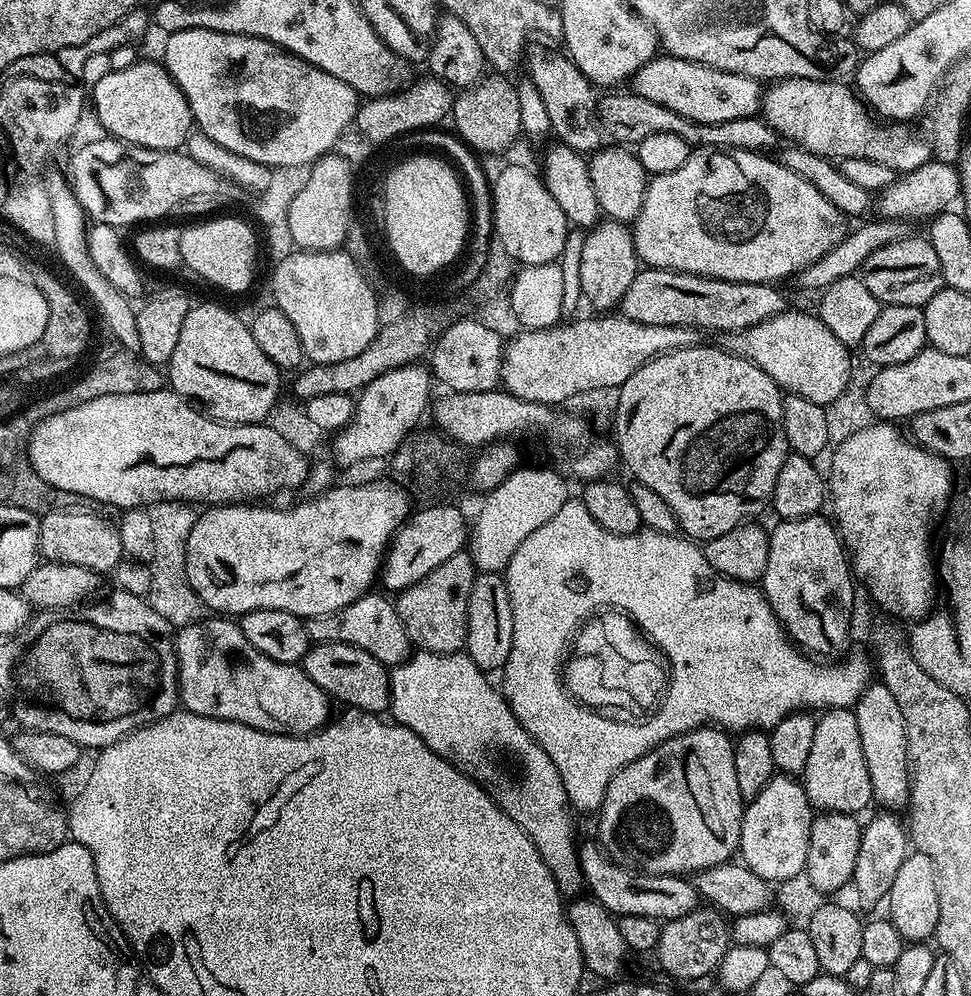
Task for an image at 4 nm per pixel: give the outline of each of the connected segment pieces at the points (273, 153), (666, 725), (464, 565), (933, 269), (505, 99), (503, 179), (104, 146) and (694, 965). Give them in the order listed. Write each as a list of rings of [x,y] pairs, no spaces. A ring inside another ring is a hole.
[[[209,28],[178,30],[177,32],[171,33],[165,40],[168,41],[164,44],[162,63],[165,70],[174,78],[176,85],[182,90],[182,94],[186,98],[186,102],[192,111],[195,127],[202,134],[206,134],[206,138],[214,138],[214,142],[218,142],[218,146],[230,150],[230,154],[238,154],[250,162],[260,162],[267,168],[273,170],[300,167],[303,169],[305,166],[315,164],[320,157],[329,155],[329,153],[335,149],[332,147],[339,142],[340,135],[342,135],[347,128],[351,129],[353,127],[356,118],[356,109],[359,108],[362,103],[358,93],[350,86],[346,86],[346,82],[342,82],[342,78],[334,78],[334,74],[326,74],[326,70],[322,70],[318,66],[314,66],[310,62],[298,58],[292,52],[287,52],[285,48],[280,48],[277,44],[272,44],[269,40],[254,38],[246,34],[215,32]]]
[[[570,498],[558,510],[558,514],[554,514],[554,518],[546,522],[546,526],[538,526],[538,530],[534,530],[534,534],[530,534],[530,538],[526,538],[526,542],[522,542],[518,550],[514,550],[514,558],[510,558],[506,569],[506,579],[514,614],[514,642],[510,646],[510,658],[506,658],[502,669],[502,691],[510,710],[514,710],[514,718],[518,718],[526,734],[530,734],[530,738],[534,738],[534,742],[538,742],[538,746],[542,746],[546,754],[550,754],[550,762],[558,766],[558,774],[562,778],[569,805],[577,813],[595,813],[604,801],[608,784],[614,774],[672,736],[681,736],[683,732],[692,732],[695,728],[705,726],[715,726],[732,734],[749,730],[770,730],[791,712],[817,710],[820,707],[828,710],[852,708],[874,676],[873,669],[871,672],[867,662],[860,656],[846,661],[845,664],[836,664],[840,662],[817,662],[805,655],[793,644],[780,625],[780,620],[764,597],[763,591],[759,587],[743,584],[740,580],[732,580],[729,576],[715,572],[710,562],[706,562],[704,549],[699,543],[680,534],[668,535],[645,528],[632,535],[614,534],[593,521],[580,498]]]
[[[467,551],[446,558],[438,570],[430,570],[422,582],[414,582],[395,597],[398,618],[417,649],[425,652],[459,652],[468,643],[468,607],[470,590],[477,578],[476,564]]]
[[[909,234],[898,242],[890,242],[890,246],[882,246],[882,250],[874,250],[874,254],[870,254],[870,258],[866,258],[862,269],[862,279],[866,290],[870,290],[870,294],[874,294],[874,298],[878,298],[881,305],[897,304],[898,306],[914,306],[919,308],[930,298],[934,298],[934,294],[938,294],[940,288],[945,287],[942,278],[942,266],[938,266],[938,254],[934,254],[934,246],[930,246],[927,238],[920,240],[915,234]]]
[[[492,74],[481,79],[480,83],[461,91],[452,101],[450,124],[455,135],[459,136],[473,152],[504,152],[519,136],[522,136],[522,106],[520,105],[520,93],[515,83],[511,84],[509,77],[504,74]]]
[[[512,164],[494,176],[490,187],[494,231],[503,237],[503,244],[515,263],[525,266],[559,261],[570,225],[543,179],[520,164]]]
[[[103,139],[82,145],[66,167],[68,184],[89,221],[140,226],[167,217],[164,215],[174,211],[179,204],[196,200],[199,196],[212,200],[215,196],[237,195],[238,189],[232,181],[202,166],[202,162],[196,162],[187,151],[163,152],[127,144],[125,140]]]
[[[697,906],[690,914],[669,920],[661,927],[654,959],[666,975],[676,980],[700,980],[719,969],[729,947],[729,917],[711,906]]]

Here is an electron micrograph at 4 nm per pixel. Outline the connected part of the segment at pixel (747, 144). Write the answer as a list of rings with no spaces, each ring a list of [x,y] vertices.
[[[612,90],[601,95],[598,100],[600,127],[609,137],[612,136],[617,145],[634,146],[642,142],[642,138],[651,138],[654,134],[678,134],[690,146],[707,146],[709,148],[737,148],[747,152],[771,153],[772,147],[778,143],[776,131],[759,115],[746,118],[734,118],[734,122],[718,122],[717,124],[699,124],[690,118],[682,118],[682,114],[674,114],[674,110],[666,110],[666,106],[658,106],[658,102],[650,102],[650,98],[642,98],[631,90]]]

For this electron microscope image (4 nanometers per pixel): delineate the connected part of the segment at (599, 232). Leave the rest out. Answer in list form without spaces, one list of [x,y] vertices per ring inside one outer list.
[[[601,219],[595,228],[587,233],[582,247],[582,260],[579,263],[582,294],[593,303],[600,314],[619,309],[630,282],[634,282],[642,264],[636,254],[636,243],[632,228],[619,220]]]

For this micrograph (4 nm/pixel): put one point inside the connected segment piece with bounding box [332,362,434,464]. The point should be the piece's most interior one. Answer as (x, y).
(388, 408)

